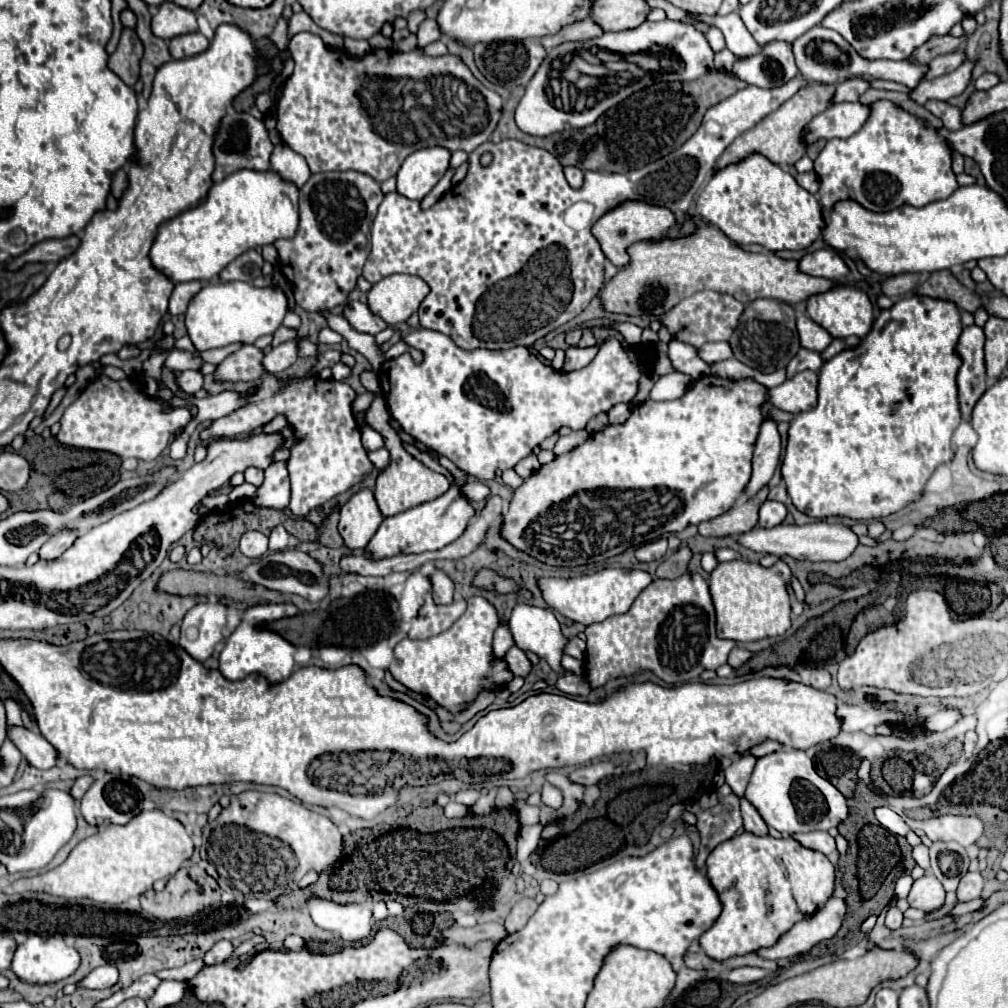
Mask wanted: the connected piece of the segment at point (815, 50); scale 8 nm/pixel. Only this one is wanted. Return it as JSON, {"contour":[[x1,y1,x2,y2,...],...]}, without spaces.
{"contour":[[813,26,809,32,799,36,793,42,793,54,795,54,795,64,803,78,809,82,829,82,829,84,839,84,849,78,865,78,865,80,893,80,899,84,905,84,907,88,915,88,925,74,927,66,915,66,911,62,893,62,893,60,875,60,867,62,867,58,859,58,855,48,835,30,823,28,823,26]]}

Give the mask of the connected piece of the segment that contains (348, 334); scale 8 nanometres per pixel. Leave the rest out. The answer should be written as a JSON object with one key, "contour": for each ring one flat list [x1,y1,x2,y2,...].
{"contour":[[323,312,323,314,327,316,329,328,335,330,335,332,339,332,347,340,349,348,353,348,359,354,363,354,369,360,371,368,377,372,379,366,385,362,385,356,379,352,379,346,375,342,375,336,373,334,359,334,345,318,341,318,337,314,331,314,331,312]]}

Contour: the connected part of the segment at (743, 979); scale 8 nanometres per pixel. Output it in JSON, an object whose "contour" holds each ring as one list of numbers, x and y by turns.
{"contour":[[735,968,735,970,729,970,727,980,733,984,751,984,751,982,763,980,765,976,767,972,761,968]]}

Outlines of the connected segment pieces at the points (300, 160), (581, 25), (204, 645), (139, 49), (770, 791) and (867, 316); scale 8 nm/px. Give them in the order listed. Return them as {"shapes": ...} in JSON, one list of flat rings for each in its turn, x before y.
{"shapes":[[[277,144,271,154,271,170,279,172,285,180,295,182,299,188,311,178,311,170,305,162,305,158,297,152,293,152,285,144]],[[585,18,581,22,575,22,571,26,565,26,561,32,541,38,539,42,551,50,563,42,581,42,581,40,591,40,591,38,599,38,603,34,603,28,593,20,593,18]],[[203,602,203,604,195,604,183,618,181,622,181,640,179,644,199,662,207,660,215,646,223,640,223,628,227,624,227,606,221,602]],[[125,28,117,50,109,56,109,68,127,84,133,86,139,78,139,60,143,56,143,46,135,30]],[[791,748,777,750,757,760,745,798,757,808,767,826,789,836,797,832,829,830,839,826,849,814,847,798,829,780,815,772,813,760,803,750]],[[837,284,827,292,809,296,807,314,811,316,813,322,823,326,833,338,847,338,847,336,863,338,871,330,871,322,873,322,873,306,869,296,865,294,863,288,849,284]]]}

